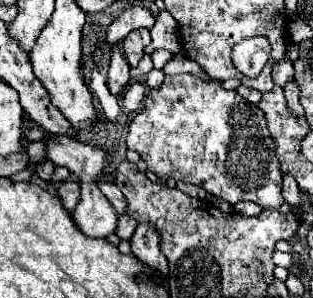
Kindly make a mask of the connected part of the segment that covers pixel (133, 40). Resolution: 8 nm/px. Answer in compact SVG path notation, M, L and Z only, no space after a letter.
M139 28L139 30L133 30L127 34L127 38L123 40L123 52L125 52L125 58L131 68L137 68L137 64L143 56L143 48L149 42L151 42L151 36L149 36L147 28Z

